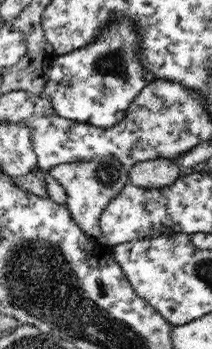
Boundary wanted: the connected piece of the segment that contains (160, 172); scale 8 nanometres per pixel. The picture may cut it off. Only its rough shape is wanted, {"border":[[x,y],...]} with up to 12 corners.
{"border":[[171,158],[143,160],[128,169],[145,189],[172,185],[180,169]]}

